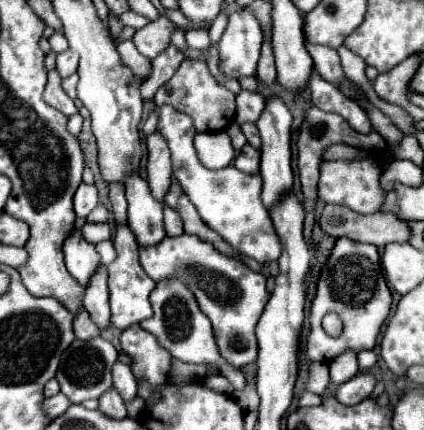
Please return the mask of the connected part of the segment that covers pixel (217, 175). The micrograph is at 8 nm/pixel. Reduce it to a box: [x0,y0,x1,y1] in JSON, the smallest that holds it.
[154,106,282,264]

